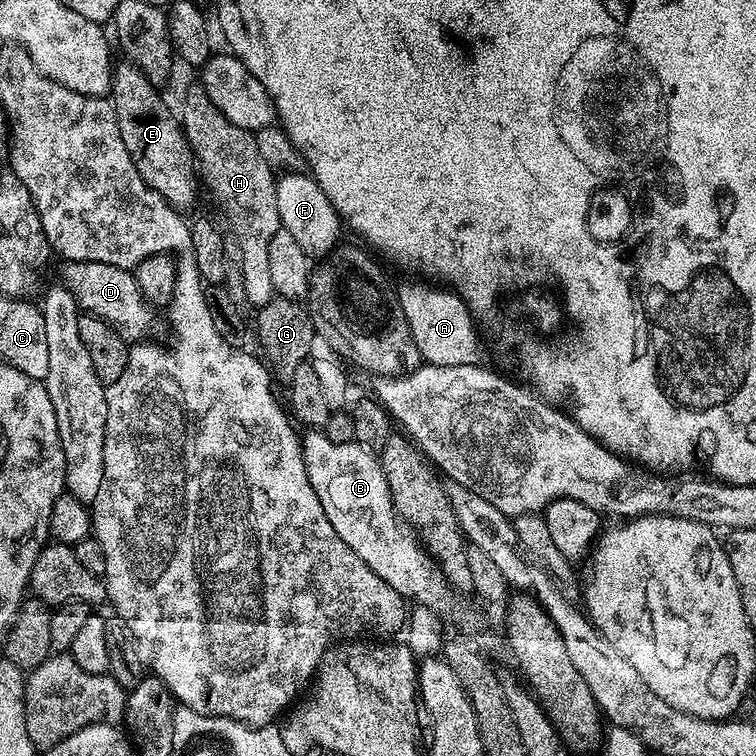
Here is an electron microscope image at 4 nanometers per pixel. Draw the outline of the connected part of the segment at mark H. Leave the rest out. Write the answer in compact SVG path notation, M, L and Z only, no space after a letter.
M195 86L184 96L184 105L178 108L178 119L184 129L184 137L188 140L188 146L194 153L195 163L198 165L199 175L208 182L208 188L212 191L212 196L214 199L220 203L220 208L224 211L224 216L228 219L228 228L232 231L232 236L236 239L236 248L240 251L240 261L238 261L238 267L240 273L242 274L242 286L244 287L244 300L247 303L253 304L253 309L259 310L263 304L268 304L276 296L276 291L274 290L274 281L270 278L270 238L274 238L274 234L280 229L280 215L278 214L278 198L276 197L276 182L277 177L274 173L274 168L271 164L268 164L266 158L262 158L262 154L259 153L258 144L255 141L253 133L242 130L242 126L234 126L234 122L230 122L230 118L226 118L222 113L220 113L220 105L217 101L212 100L206 94L206 90L203 86Z

